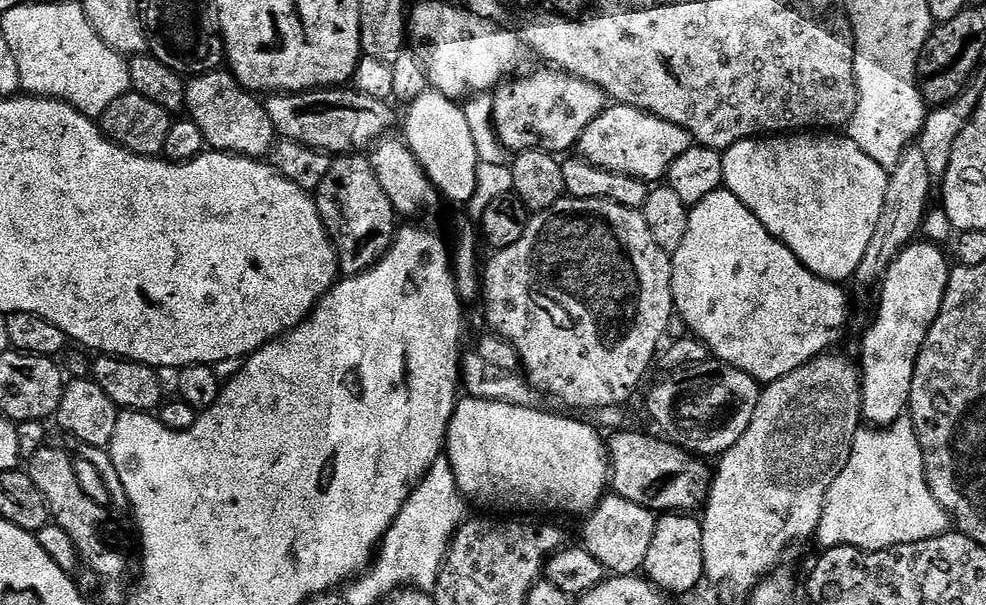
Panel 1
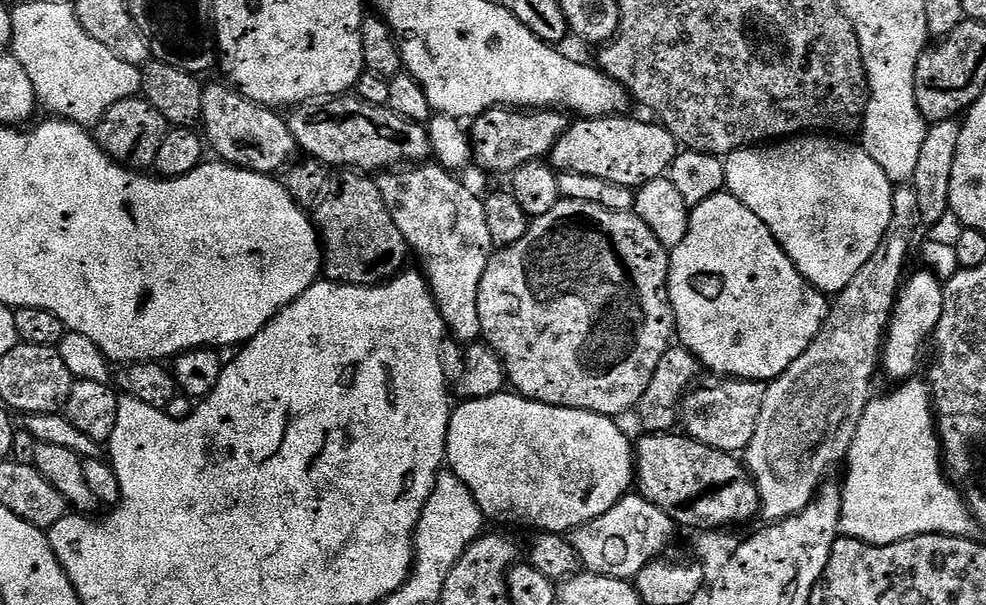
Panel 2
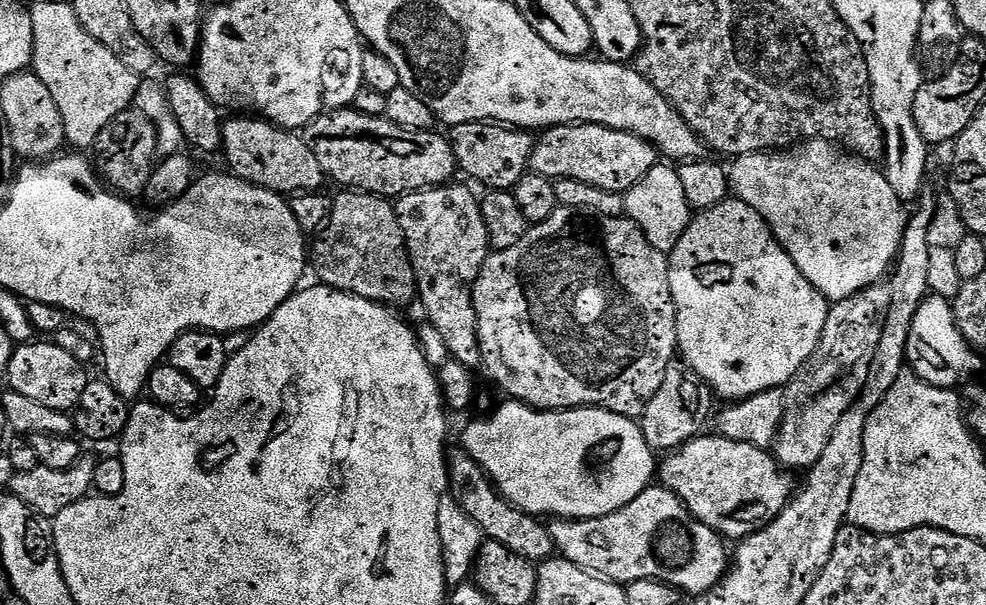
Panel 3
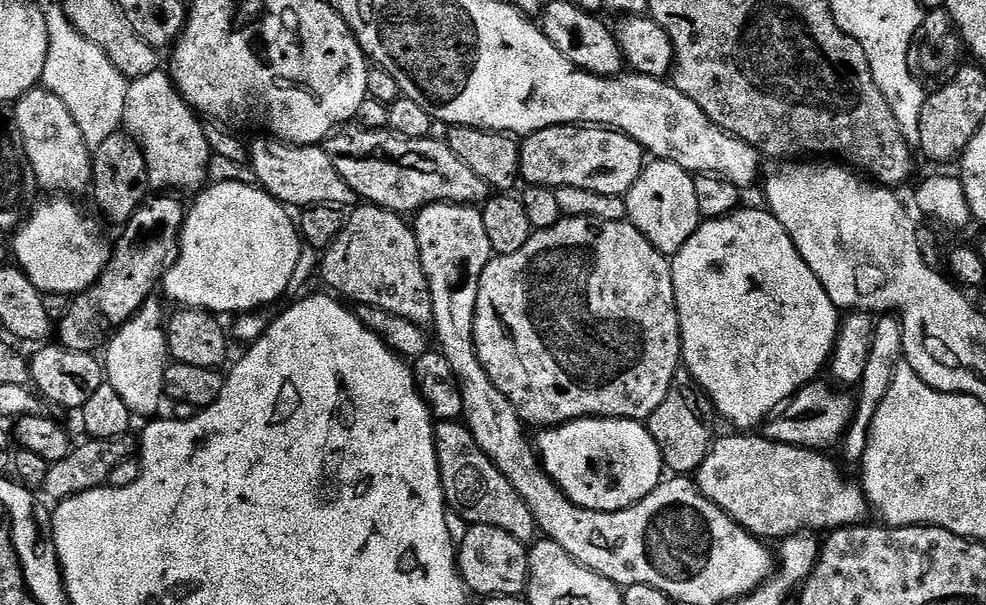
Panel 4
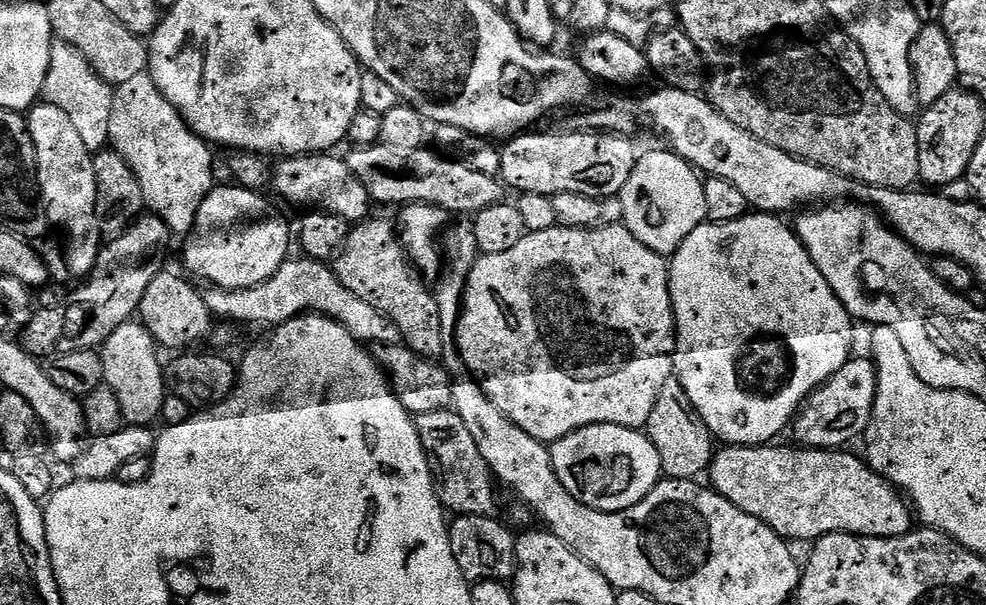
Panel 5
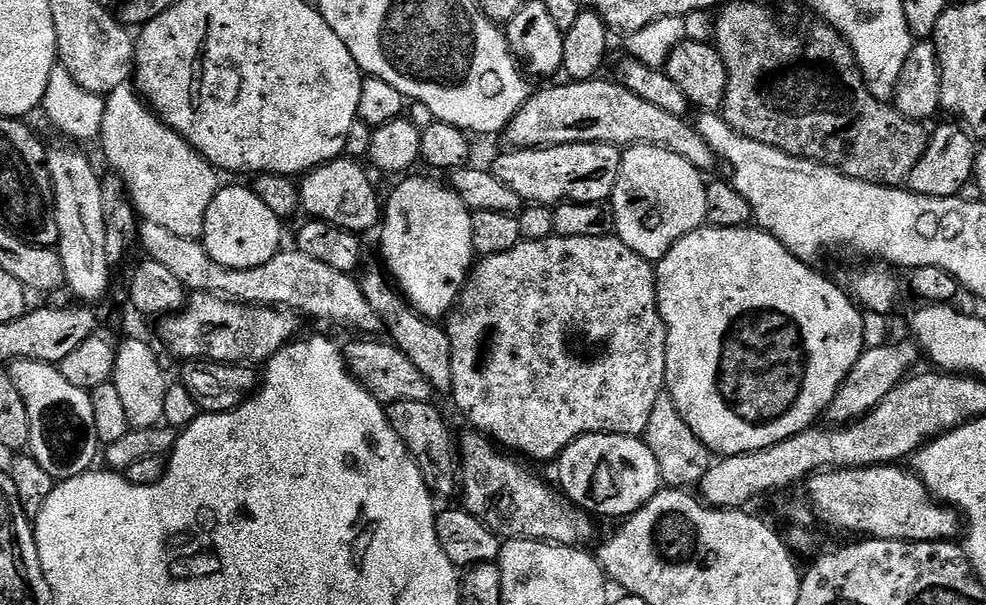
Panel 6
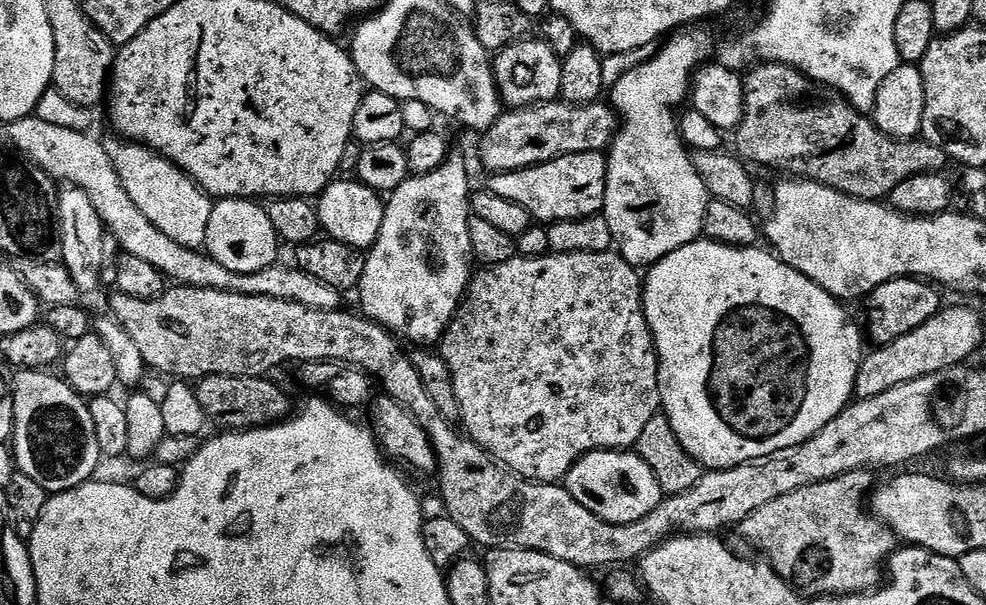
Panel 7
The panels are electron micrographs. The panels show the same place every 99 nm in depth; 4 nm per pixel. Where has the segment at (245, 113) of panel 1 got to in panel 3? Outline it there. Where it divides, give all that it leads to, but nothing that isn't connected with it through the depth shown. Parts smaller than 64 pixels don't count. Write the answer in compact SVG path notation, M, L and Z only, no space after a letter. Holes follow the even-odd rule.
M230 118L224 120L224 147L222 156L228 159L231 175L239 176L247 184L256 184L265 188L269 194L276 192L288 192L287 194L299 194L301 192L319 192L326 184L326 177L322 168L322 162L314 158L314 150L310 144L304 141L303 135L287 128L277 128L269 124L263 118Z

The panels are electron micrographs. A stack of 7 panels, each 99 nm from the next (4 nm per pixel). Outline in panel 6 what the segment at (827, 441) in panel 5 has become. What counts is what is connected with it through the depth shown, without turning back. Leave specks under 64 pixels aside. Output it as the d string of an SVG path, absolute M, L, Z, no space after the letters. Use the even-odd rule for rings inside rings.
M885 342L877 348L865 347L854 370L845 378L832 403L826 409L826 416L832 419L829 421L836 426L851 424L852 421L859 420L861 416L878 407L886 398L886 394L890 394L890 390L894 390L896 385L915 369L912 367L915 366L919 356L922 356L921 349L912 342L909 344Z

